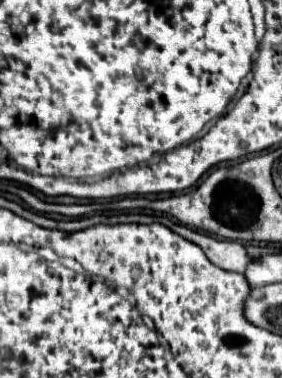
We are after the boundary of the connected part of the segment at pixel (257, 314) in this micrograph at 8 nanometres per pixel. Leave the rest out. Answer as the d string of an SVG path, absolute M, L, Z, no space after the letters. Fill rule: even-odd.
M255 287L245 303L245 317L265 329L265 287Z

